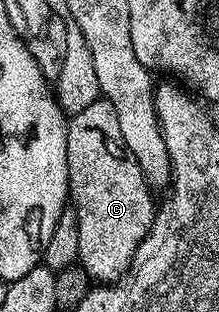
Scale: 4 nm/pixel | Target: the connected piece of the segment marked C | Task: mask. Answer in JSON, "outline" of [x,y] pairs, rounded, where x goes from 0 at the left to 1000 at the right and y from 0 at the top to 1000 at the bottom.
{"outline":[[[443,314],[315,381],[301,429],[311,612],[320,654],[356,699],[356,843],[393,865],[406,901],[502,910],[548,894],[603,849],[630,788],[667,763],[703,689],[699,606],[676,599],[648,532],[594,494],[539,417],[539,365],[498,321]]]}

